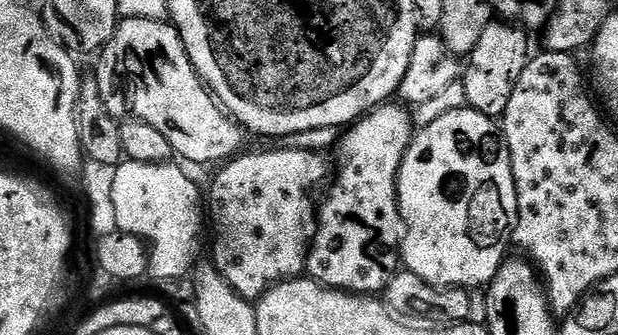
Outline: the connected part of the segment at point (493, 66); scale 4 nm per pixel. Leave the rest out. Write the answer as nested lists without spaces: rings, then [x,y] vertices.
[[[494,20],[487,28],[483,28],[483,36],[479,36],[479,44],[471,55],[473,63],[466,65],[463,70],[468,109],[494,120],[504,115],[507,104],[511,104],[511,92],[515,92],[515,84],[519,76],[523,76],[523,68],[531,57],[528,37],[528,33],[514,28],[504,20]]]

